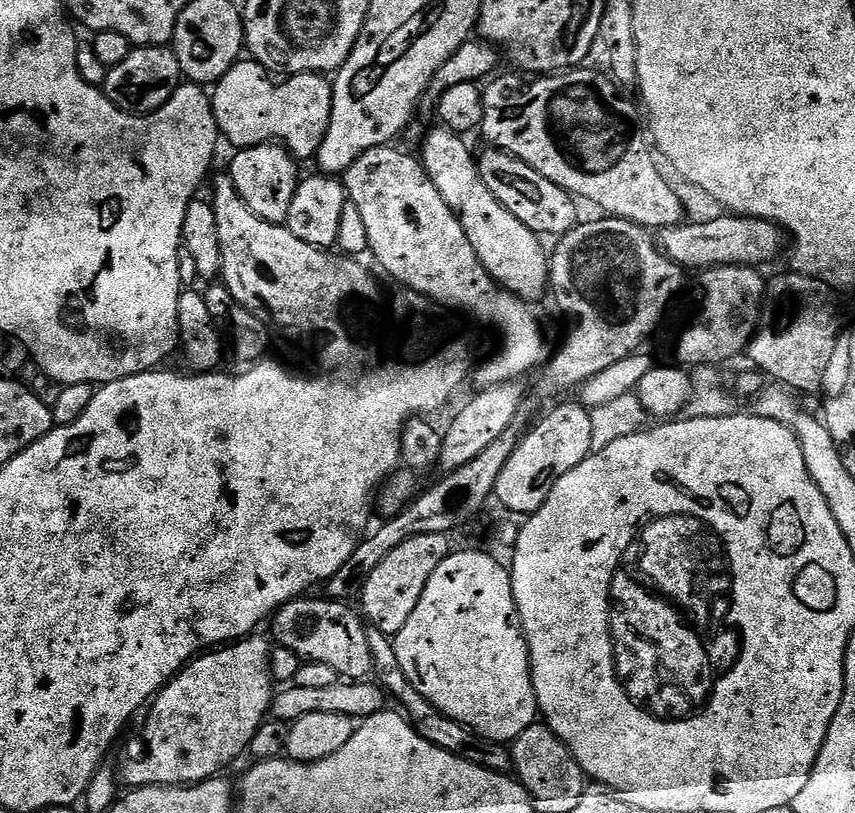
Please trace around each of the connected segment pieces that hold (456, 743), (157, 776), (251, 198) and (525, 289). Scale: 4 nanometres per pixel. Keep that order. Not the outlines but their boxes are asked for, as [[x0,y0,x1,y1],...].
[[368,627,512,773],[118,634,274,789],[230,142,297,224],[420,126,550,304]]

